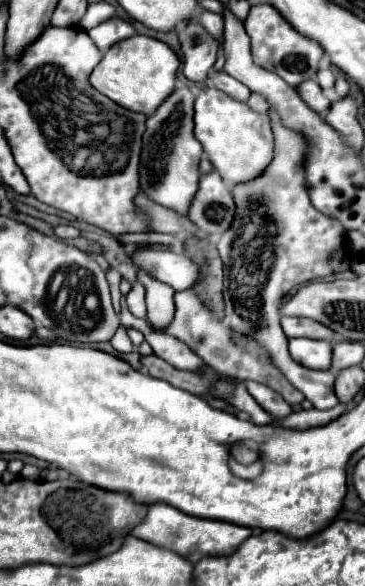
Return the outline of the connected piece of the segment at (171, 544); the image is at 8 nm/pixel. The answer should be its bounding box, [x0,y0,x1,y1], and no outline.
[131,504,251,564]

